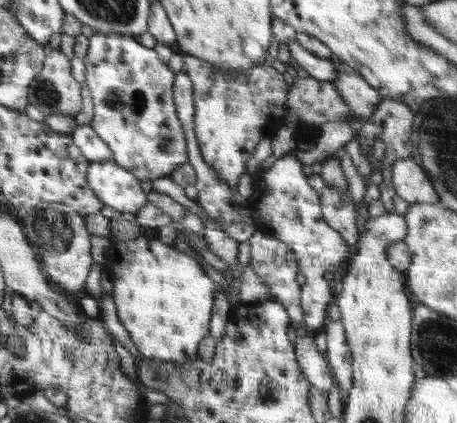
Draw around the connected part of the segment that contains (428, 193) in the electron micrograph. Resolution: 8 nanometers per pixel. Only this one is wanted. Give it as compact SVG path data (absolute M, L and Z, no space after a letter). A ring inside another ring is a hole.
M412 158L394 162L392 172L394 190L408 204L436 204L440 201L425 170L422 170Z

